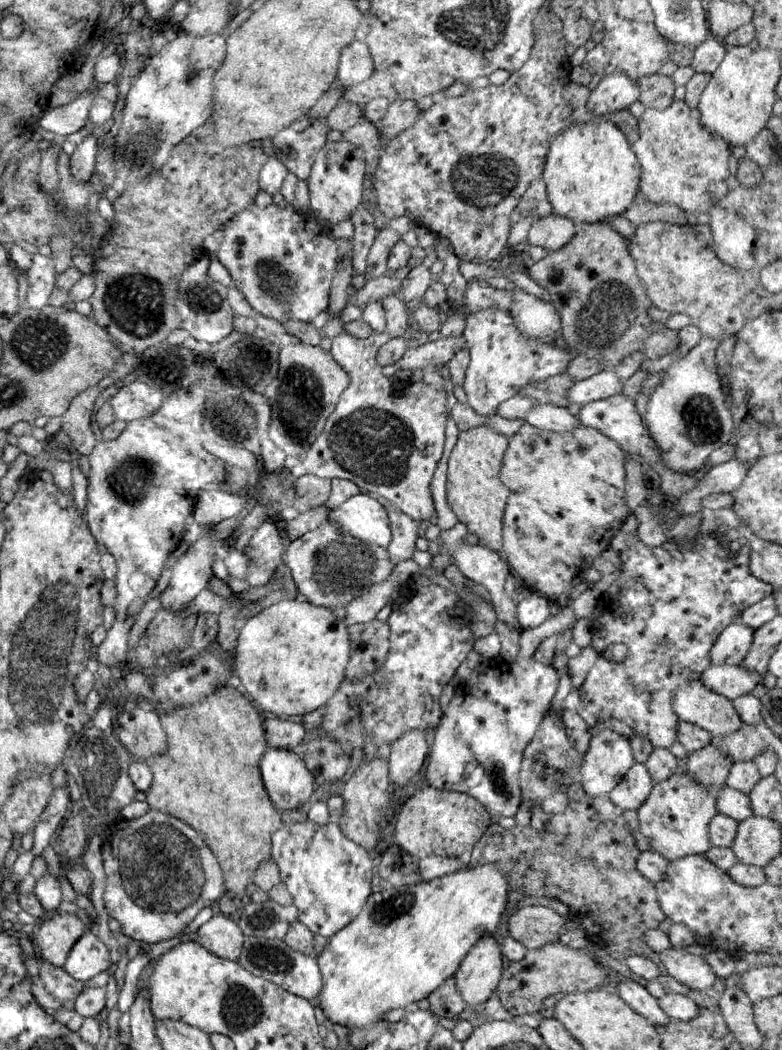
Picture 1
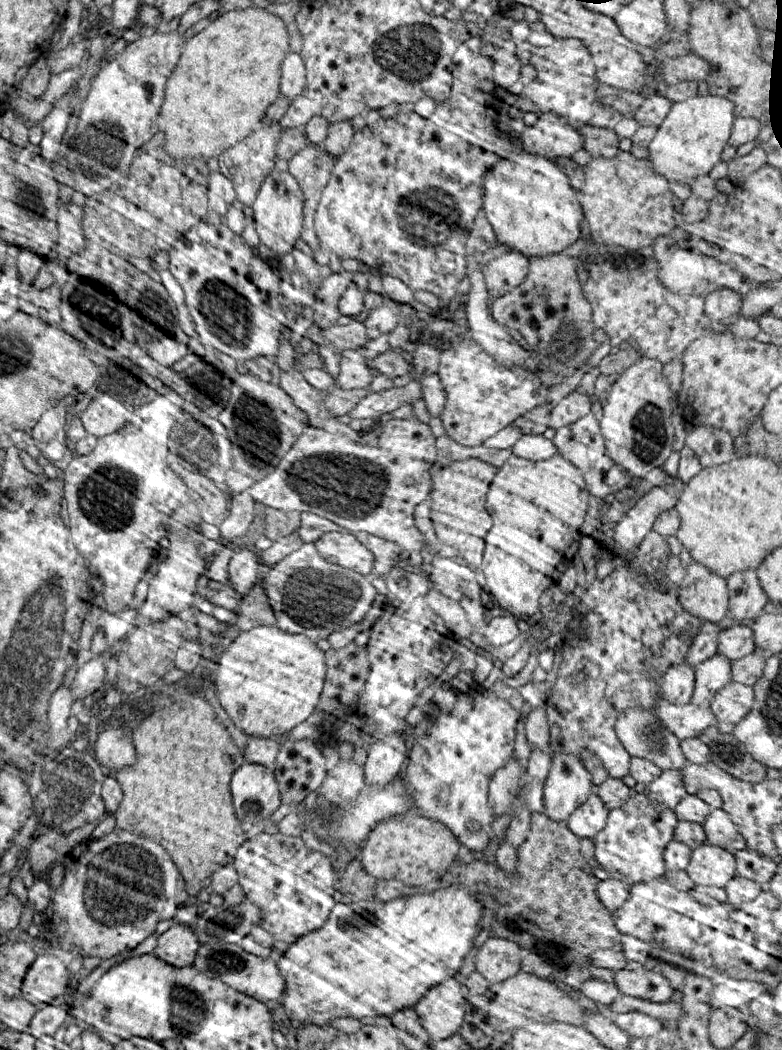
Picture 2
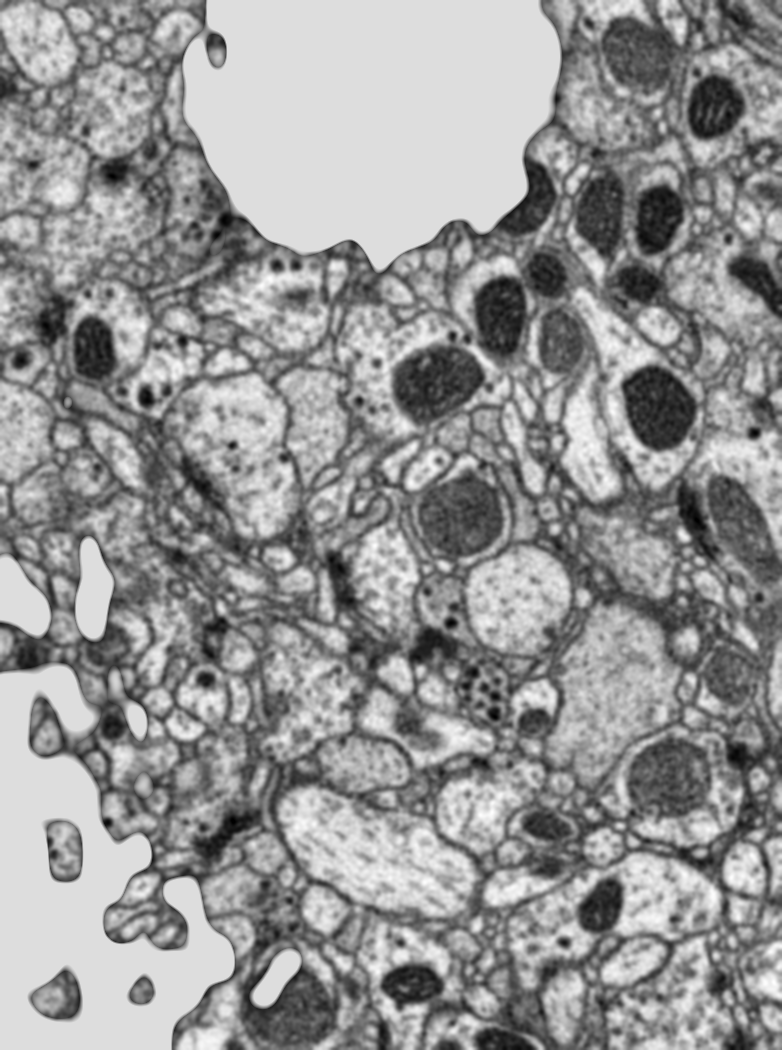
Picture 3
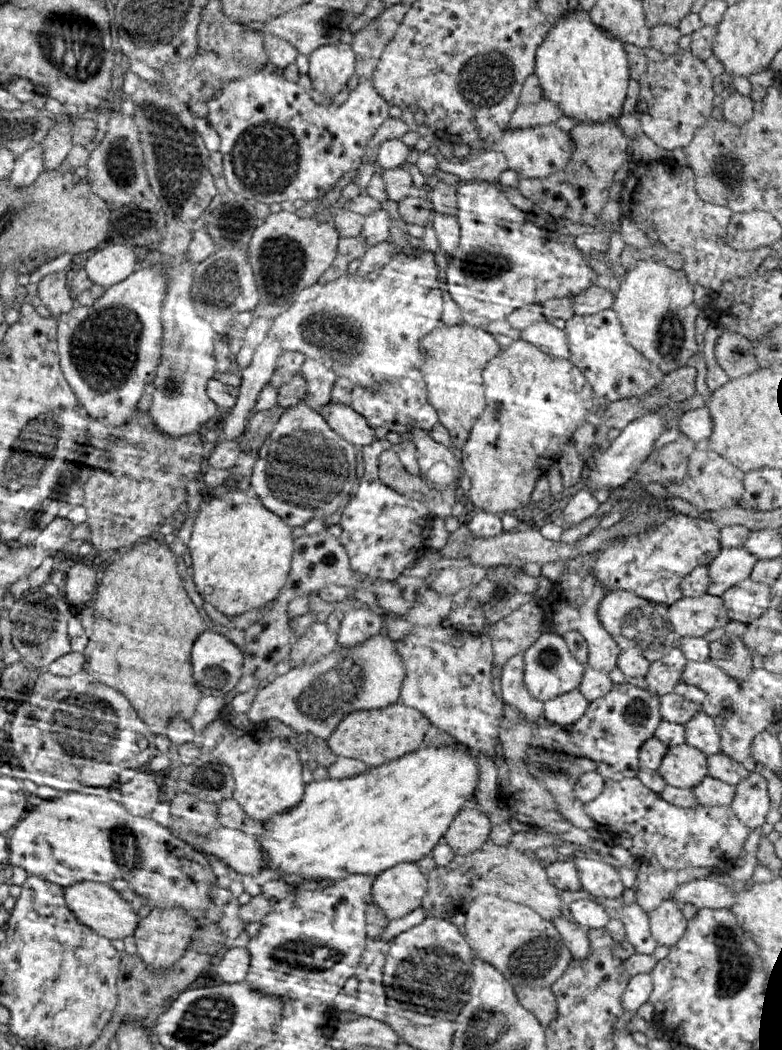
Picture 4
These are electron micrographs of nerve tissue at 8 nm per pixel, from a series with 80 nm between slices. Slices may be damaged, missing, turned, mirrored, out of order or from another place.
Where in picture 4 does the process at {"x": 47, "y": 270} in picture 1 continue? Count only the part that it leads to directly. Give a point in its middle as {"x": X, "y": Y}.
{"x": 28, "y": 167}

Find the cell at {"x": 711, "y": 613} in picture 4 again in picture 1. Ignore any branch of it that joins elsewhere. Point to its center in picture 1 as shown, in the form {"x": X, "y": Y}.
{"x": 731, "y": 681}

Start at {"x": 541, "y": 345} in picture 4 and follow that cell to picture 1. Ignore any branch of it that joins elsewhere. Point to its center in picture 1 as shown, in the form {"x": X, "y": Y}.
{"x": 551, "y": 418}

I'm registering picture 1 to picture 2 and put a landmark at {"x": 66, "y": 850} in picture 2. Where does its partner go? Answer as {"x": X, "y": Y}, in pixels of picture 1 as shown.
{"x": 99, "y": 830}

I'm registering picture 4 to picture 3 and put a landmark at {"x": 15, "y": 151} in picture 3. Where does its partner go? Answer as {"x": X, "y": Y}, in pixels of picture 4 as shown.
{"x": 766, "y": 146}

